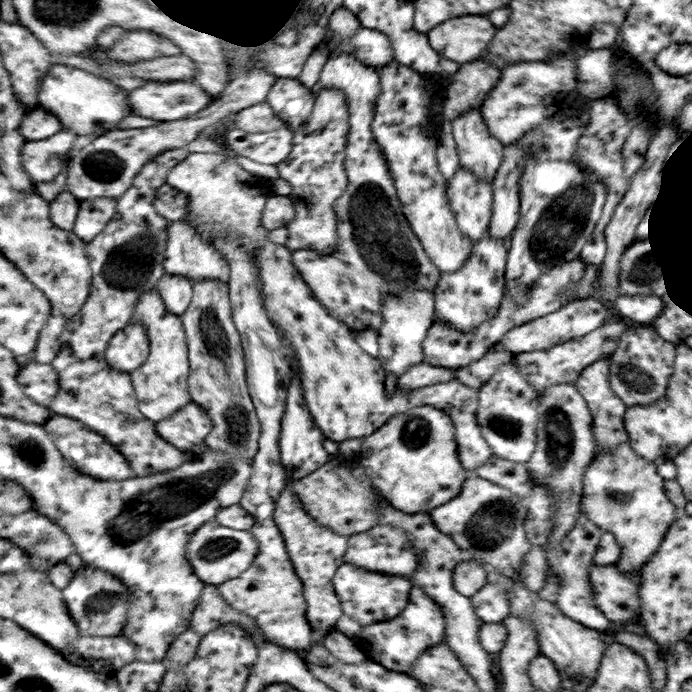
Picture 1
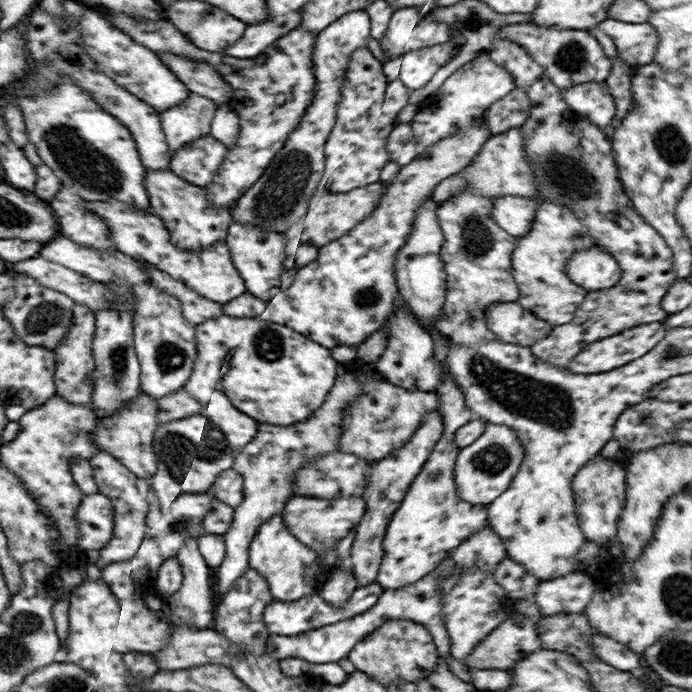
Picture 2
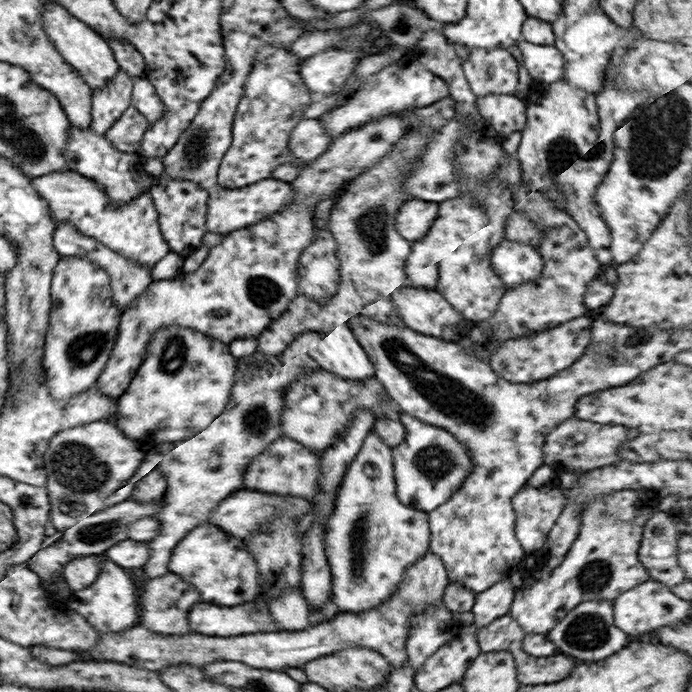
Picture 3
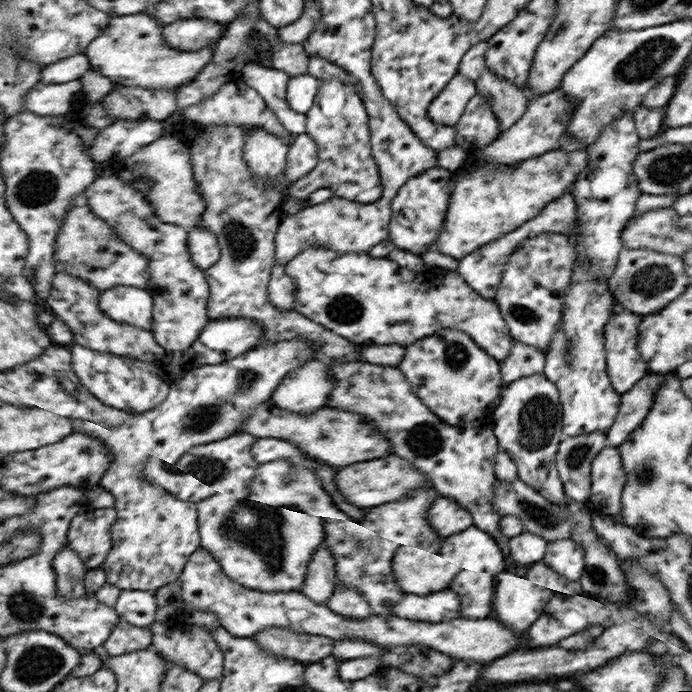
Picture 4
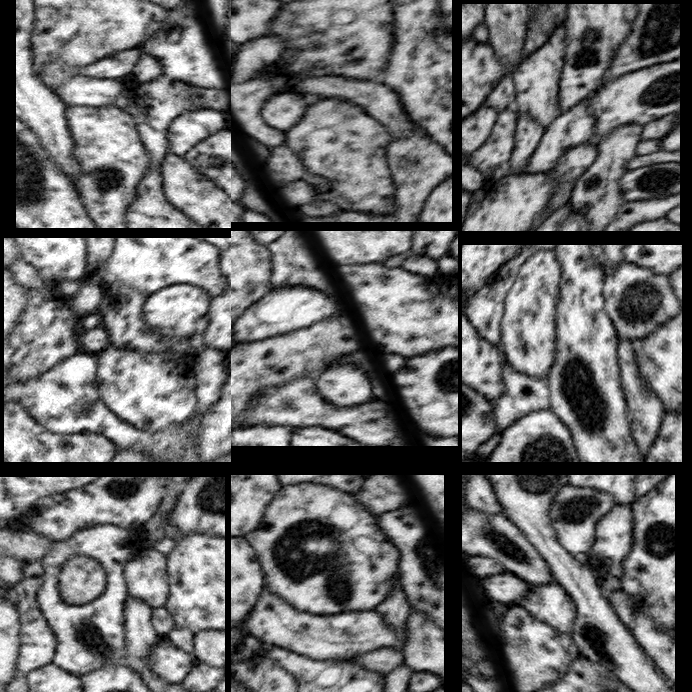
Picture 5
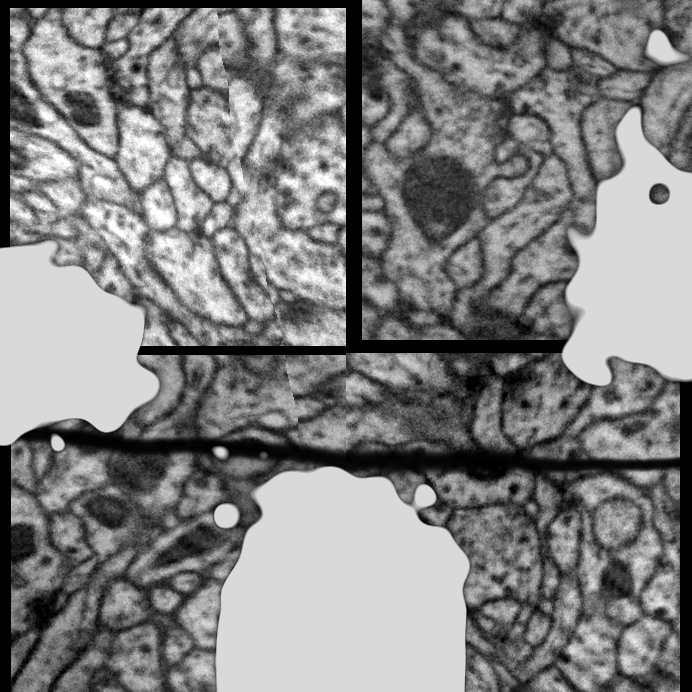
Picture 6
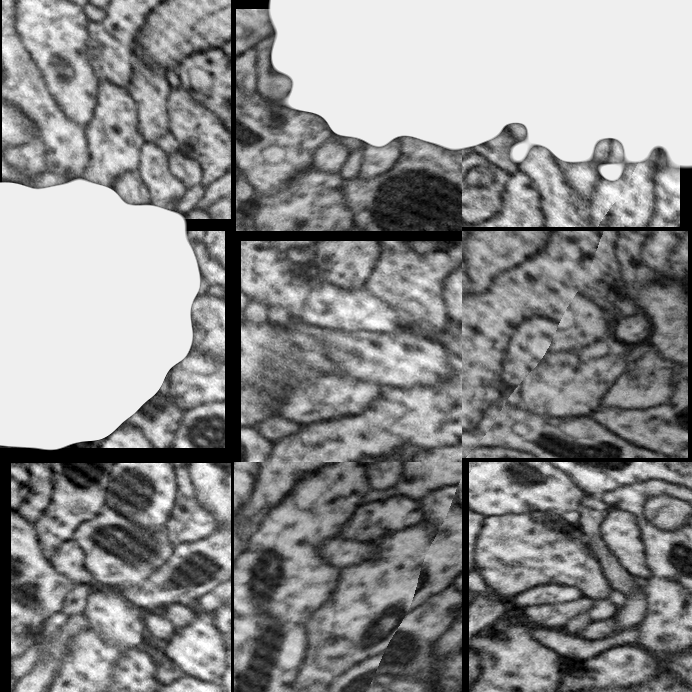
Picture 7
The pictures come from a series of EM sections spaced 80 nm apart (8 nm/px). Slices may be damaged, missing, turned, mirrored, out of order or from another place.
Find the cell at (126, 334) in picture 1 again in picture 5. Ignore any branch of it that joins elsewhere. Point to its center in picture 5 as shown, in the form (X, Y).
(180, 310)

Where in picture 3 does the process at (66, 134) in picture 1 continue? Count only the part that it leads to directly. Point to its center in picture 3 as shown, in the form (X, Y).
(545, 65)

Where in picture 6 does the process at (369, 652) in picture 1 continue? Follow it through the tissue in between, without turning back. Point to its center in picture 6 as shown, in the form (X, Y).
(210, 614)

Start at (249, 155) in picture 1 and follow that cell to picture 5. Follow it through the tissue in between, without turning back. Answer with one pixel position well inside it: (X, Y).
(283, 111)

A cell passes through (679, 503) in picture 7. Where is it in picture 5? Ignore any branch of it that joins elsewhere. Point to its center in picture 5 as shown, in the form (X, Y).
(82, 579)

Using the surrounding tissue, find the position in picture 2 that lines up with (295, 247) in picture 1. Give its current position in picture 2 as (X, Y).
(368, 182)

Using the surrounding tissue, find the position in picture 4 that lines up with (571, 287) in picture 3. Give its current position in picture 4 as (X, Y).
(83, 321)

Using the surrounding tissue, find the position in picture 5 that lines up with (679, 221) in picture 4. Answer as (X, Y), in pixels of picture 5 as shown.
(668, 224)

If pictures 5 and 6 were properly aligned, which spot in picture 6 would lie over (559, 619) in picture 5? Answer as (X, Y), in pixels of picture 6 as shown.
(110, 622)

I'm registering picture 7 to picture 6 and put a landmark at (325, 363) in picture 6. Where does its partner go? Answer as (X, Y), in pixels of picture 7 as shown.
(311, 377)

